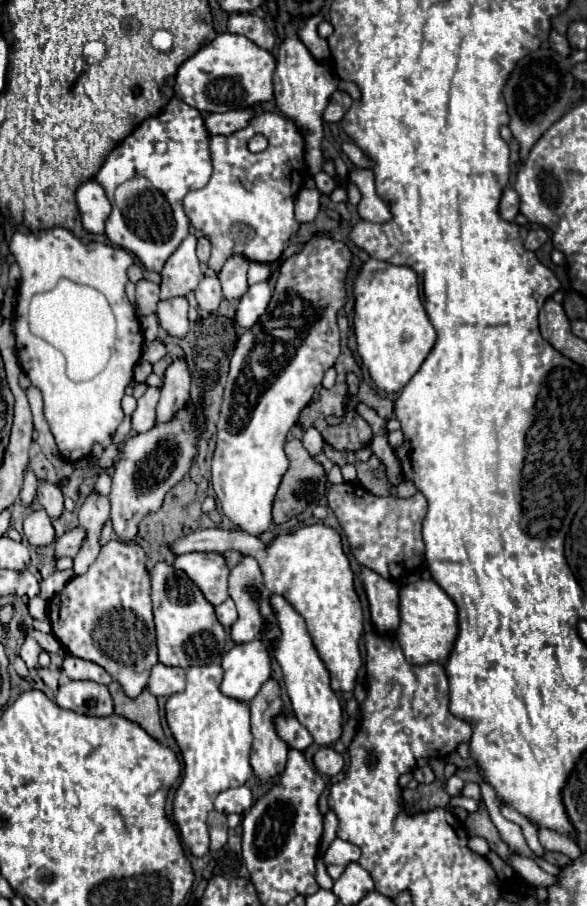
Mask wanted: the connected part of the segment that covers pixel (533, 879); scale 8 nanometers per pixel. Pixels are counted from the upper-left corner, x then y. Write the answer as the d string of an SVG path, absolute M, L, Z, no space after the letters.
M513 856L511 860L507 860L507 864L513 868L513 870L517 870L529 884L533 884L533 886L541 886L541 888L547 888L547 886L551 886L553 882L555 882L555 878L551 876L551 874L547 874L545 870L541 870L531 858L527 858L527 856Z

